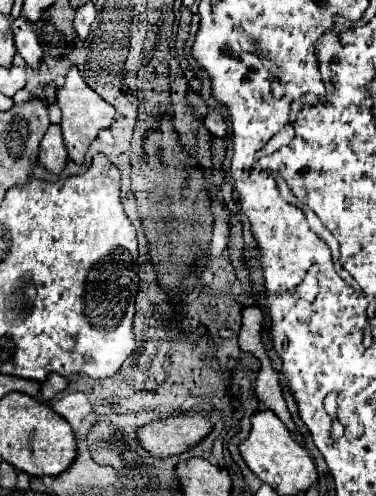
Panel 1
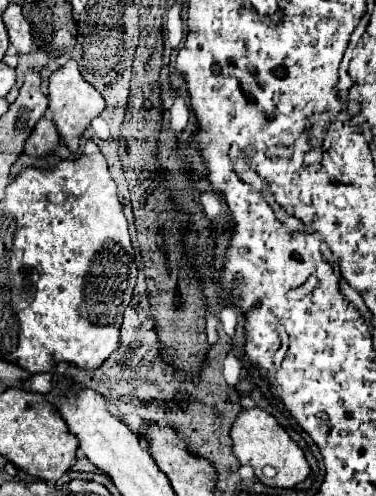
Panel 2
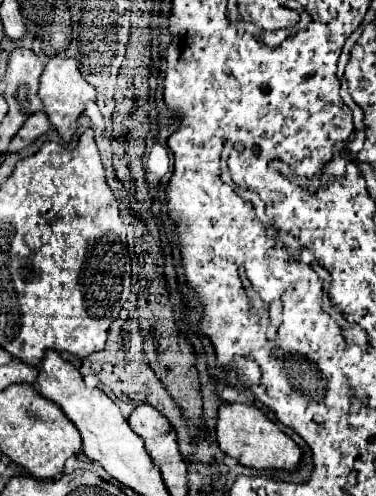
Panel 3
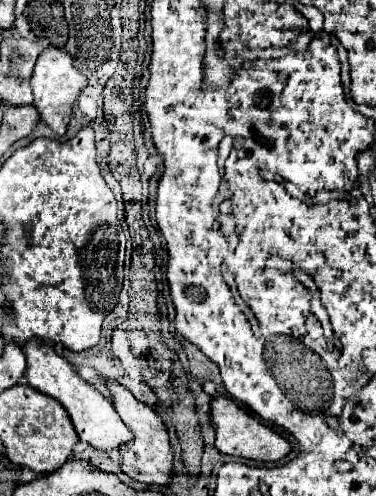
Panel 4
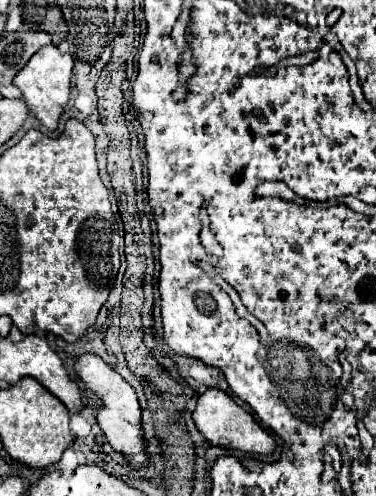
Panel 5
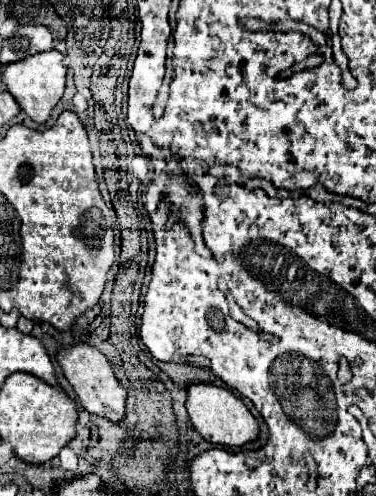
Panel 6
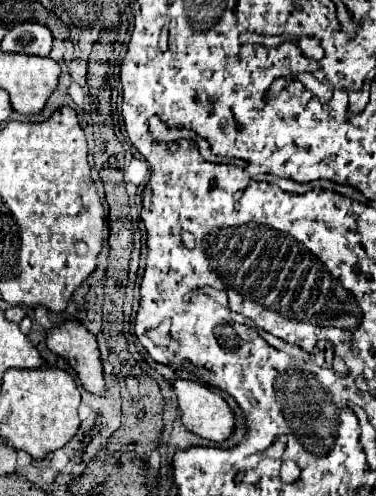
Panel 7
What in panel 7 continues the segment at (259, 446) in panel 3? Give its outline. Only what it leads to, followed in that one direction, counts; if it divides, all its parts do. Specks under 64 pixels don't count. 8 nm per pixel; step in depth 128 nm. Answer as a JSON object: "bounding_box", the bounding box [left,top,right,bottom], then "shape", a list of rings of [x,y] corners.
{"bounding_box":[174,380,236,442],"shape":[[[176,380],[174,390],[178,394],[182,424],[212,442],[224,442],[230,438],[236,426],[236,416],[222,394],[192,380]]]}

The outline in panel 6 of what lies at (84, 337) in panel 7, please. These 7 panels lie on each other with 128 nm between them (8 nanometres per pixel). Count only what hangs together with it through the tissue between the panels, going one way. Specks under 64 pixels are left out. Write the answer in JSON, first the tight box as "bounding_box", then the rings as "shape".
{"bounding_box":[58,344,126,424],"shape":[[[74,344],[72,348],[62,350],[58,354],[58,360],[60,360],[60,366],[64,370],[66,380],[72,384],[72,388],[78,396],[80,406],[86,412],[90,412],[92,416],[106,418],[114,424],[124,420],[124,416],[126,416],[126,412],[124,412],[126,388],[118,382],[118,378],[112,372],[112,366],[110,366],[108,358],[104,358],[100,350],[96,350],[94,346],[88,346],[88,344]]]}

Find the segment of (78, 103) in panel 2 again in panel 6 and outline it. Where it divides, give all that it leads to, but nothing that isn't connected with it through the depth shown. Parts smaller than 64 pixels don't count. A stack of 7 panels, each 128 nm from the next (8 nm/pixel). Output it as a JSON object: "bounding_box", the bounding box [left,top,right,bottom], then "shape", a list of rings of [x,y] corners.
{"bounding_box":[2,50,66,124],"shape":[[[48,50],[48,52],[40,52],[34,56],[28,56],[20,62],[8,64],[8,68],[4,66],[2,70],[2,80],[8,86],[8,92],[16,98],[16,102],[20,104],[20,108],[38,124],[44,124],[50,118],[52,108],[58,104],[58,100],[64,94],[66,88],[66,64],[64,64],[64,56],[58,50]]]}

